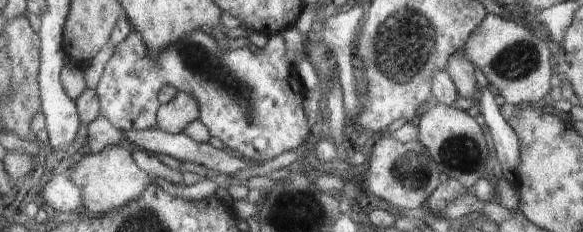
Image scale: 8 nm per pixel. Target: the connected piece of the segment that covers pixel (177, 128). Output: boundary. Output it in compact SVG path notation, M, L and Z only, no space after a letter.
M178 90L166 105L160 105L156 117L157 129L176 135L183 133L193 120L200 118L200 112L196 99Z

